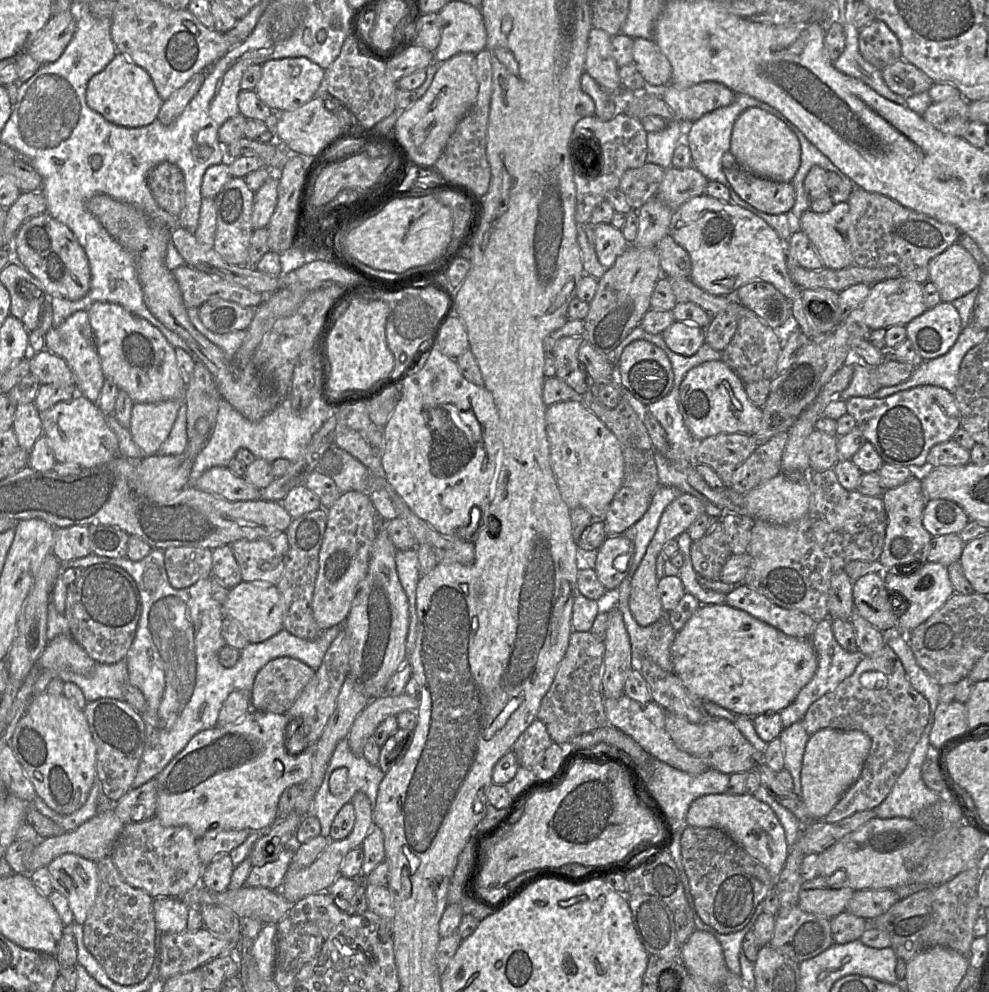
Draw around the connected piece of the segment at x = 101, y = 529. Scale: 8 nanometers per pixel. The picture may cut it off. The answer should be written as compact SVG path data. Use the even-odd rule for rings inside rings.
M91 524L88 529L92 553L108 558L126 557L130 535L125 531L104 524Z

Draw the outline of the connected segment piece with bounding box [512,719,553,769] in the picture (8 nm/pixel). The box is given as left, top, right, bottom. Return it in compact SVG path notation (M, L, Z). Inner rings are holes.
M535 719L518 737L512 751L518 759L519 766L531 769L535 758L543 754L552 742L546 725Z

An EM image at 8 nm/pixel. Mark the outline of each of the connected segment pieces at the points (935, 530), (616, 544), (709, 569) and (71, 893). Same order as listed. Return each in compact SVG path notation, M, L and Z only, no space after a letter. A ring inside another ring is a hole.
M946 499L927 501L923 511L923 526L932 537L959 534L969 521L961 506Z
M625 535L607 536L594 554L594 570L606 590L616 589L633 562L633 544Z
M720 517L709 518L708 528L702 538L692 542L692 565L697 574L710 581L718 581L722 569L732 556L730 545Z
M65 853L52 860L47 869L51 876L53 889L67 898L69 907L73 912L74 922L83 925L98 894L97 862L73 853Z

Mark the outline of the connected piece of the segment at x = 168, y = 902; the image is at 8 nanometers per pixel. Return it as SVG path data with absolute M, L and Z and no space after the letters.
M177 897L154 899L154 920L156 931L180 933L187 930L189 907Z

